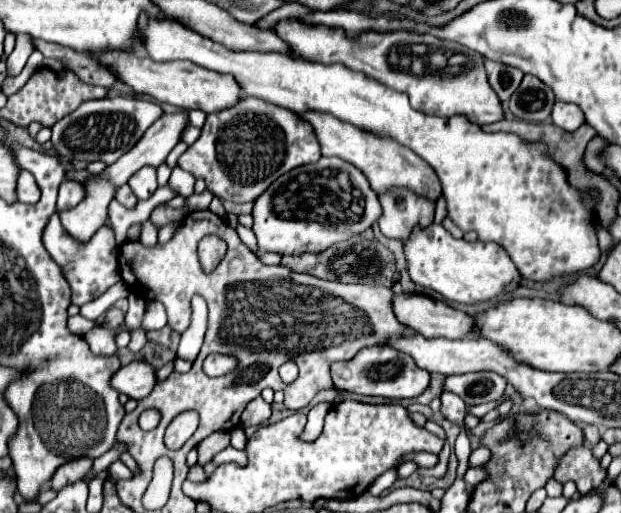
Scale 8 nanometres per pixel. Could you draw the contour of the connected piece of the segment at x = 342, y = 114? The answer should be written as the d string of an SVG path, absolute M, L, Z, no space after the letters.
M140 19L140 29L144 31L146 37L144 49L154 61L188 59L204 69L212 69L218 73L232 73L236 81L242 85L242 91L250 97L260 97L268 103L280 105L300 115L308 111L330 113L340 121L360 127L362 131L374 133L378 137L390 137L400 145L416 151L416 155L422 157L436 171L442 183L442 195L446 195L448 217L464 233L476 231L480 241L500 243L526 279L550 281L554 277L576 277L600 261L600 247L596 237L596 205L600 193L594 187L580 191L574 185L570 185L566 167L554 161L554 157L548 153L546 143L532 143L520 139L514 133L486 133L480 129L480 125L472 123L464 115L452 115L452 117L426 115L410 107L408 95L390 91L382 83L376 83L366 75L350 71L344 65L322 65L280 53L230 51L224 45L184 25L164 19L162 21Z

